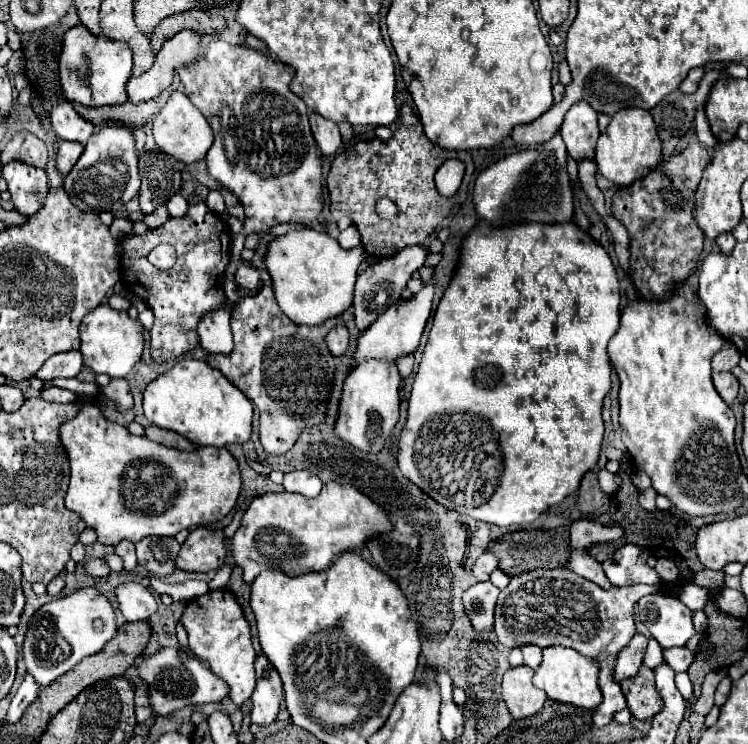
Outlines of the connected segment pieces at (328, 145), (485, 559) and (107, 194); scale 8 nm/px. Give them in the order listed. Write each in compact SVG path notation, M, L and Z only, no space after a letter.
M310 113L310 127L312 127L312 135L316 139L316 145L318 145L320 153L324 157L334 155L338 151L338 147L342 145L338 125L334 121L328 121L328 119L320 117L318 113Z
M484 553L476 559L474 567L472 567L472 573L478 581L488 581L490 579L490 573L498 567L498 561L494 561L494 555L492 553Z
M102 127L98 133L94 133L84 145L84 153L80 155L78 163L64 177L64 191L68 193L70 201L84 213L116 211L132 197L136 197L138 189L138 151L132 133L124 127Z

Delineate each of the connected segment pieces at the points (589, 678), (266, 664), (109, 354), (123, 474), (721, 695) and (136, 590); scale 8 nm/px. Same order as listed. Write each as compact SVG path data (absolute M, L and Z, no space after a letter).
M544 647L542 665L536 669L534 685L546 691L552 701L576 705L580 709L596 709L602 703L602 693L598 687L598 663L594 659L582 657L570 647Z
M264 655L256 657L254 667L256 667L258 683L252 693L252 701L254 701L252 721L260 727L266 727L276 721L284 691L282 691L280 675L276 673L276 669L270 665L270 661Z
M98 305L80 323L80 353L84 355L84 365L94 373L106 373L110 377L126 377L128 371L140 361L144 339L138 321L130 319L128 313L116 311L110 305Z
M80 397L80 401L82 407L76 417L64 421L58 427L60 441L70 461L66 507L80 513L86 525L96 529L100 543L118 545L124 539L138 543L148 535L174 537L182 529L216 523L234 509L242 481L238 461L224 447L198 447L194 451L164 447L144 435L132 435L126 427L102 417L102 409L94 403L94 399Z
M724 677L716 689L716 707L722 707L728 699L728 693L730 693L730 687L732 687L732 681L728 677Z
M120 583L114 591L118 601L118 611L126 621L146 621L156 613L156 599L148 587L140 583Z

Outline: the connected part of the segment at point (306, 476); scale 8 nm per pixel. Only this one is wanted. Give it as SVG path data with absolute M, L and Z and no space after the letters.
M290 471L284 475L284 489L290 493L300 493L306 497L314 497L320 493L322 489L322 481L320 477L314 477L314 473L310 471Z

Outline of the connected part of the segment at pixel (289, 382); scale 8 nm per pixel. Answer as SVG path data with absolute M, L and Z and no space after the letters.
M250 265L244 267L246 269L238 271L238 283L248 291L248 295L232 311L234 351L228 357L220 355L222 357L220 367L228 377L228 381L232 381L260 411L260 441L264 449L272 455L284 455L296 443L298 435L304 429L318 425L326 419L326 407L332 393L336 363L334 363L334 355L326 347L324 337L330 331L330 327L336 325L336 321L332 319L332 325L322 323L318 327L308 327L308 325L296 325L290 319L282 319L282 315L278 315L280 307L274 299L270 275L260 269L250 269Z

